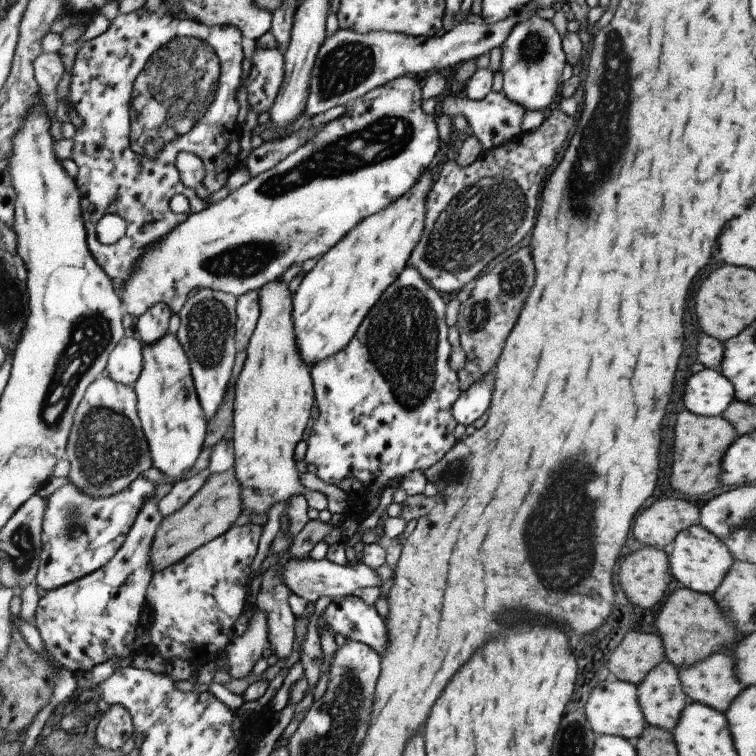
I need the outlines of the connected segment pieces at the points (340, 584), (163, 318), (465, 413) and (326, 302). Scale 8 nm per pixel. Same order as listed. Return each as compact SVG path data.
M310 556L304 559L293 557L285 560L280 573L282 581L291 589L291 592L304 598L308 603L317 602L321 596L328 596L331 600L347 595L359 596L365 586L381 586L381 578L377 576L377 572L361 562L351 567L347 564L334 564L325 558L315 560Z
M165 302L155 303L136 323L136 331L141 342L155 344L169 332L172 308Z
M491 378L479 379L467 390L462 391L461 396L454 404L454 415L459 424L465 427L475 424L491 406L493 400L493 382Z
M425 171L409 192L392 202L384 211L368 216L355 227L341 243L318 259L316 265L305 274L294 293L294 323L302 357L313 367L330 356L337 355L358 334L358 328L389 288L410 264L411 255L426 230L425 206L436 180Z

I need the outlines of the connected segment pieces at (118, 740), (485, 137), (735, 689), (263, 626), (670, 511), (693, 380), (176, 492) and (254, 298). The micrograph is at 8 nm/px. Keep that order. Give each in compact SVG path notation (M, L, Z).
M121 703L109 704L96 726L97 743L109 750L121 748L136 730L134 716Z
M455 89L440 100L443 112L450 114L452 117L457 116L457 114L464 116L467 120L468 131L481 140L484 150L488 151L496 146L501 146L504 142L509 142L523 132L522 120L527 112L526 106L511 100L504 90L491 91L485 98L476 101L470 99L460 89Z
M714 652L703 660L689 666L679 667L678 677L682 691L688 702L703 703L705 706L724 713L729 703L739 694L739 682L735 680L733 658L729 655Z
M257 609L253 612L249 630L243 636L236 637L226 649L231 678L247 678L253 673L261 657L266 656L269 646L268 618Z
M657 500L639 512L639 520L635 520L631 532L635 540L650 547L669 547L680 530L698 522L698 510L685 500Z
M701 367L685 382L683 406L693 414L720 415L733 399L733 387L719 371Z
M205 469L189 479L175 483L171 491L165 494L158 504L164 518L181 510L202 489L212 474Z
M260 290L249 291L238 297L238 321L236 324L236 345L238 350L247 350L261 316Z

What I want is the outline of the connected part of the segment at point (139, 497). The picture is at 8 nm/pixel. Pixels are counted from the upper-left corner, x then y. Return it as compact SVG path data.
M139 477L125 491L110 497L90 497L70 480L47 498L42 534L42 555L36 584L50 591L104 567L127 540L147 499L154 498L157 485Z

